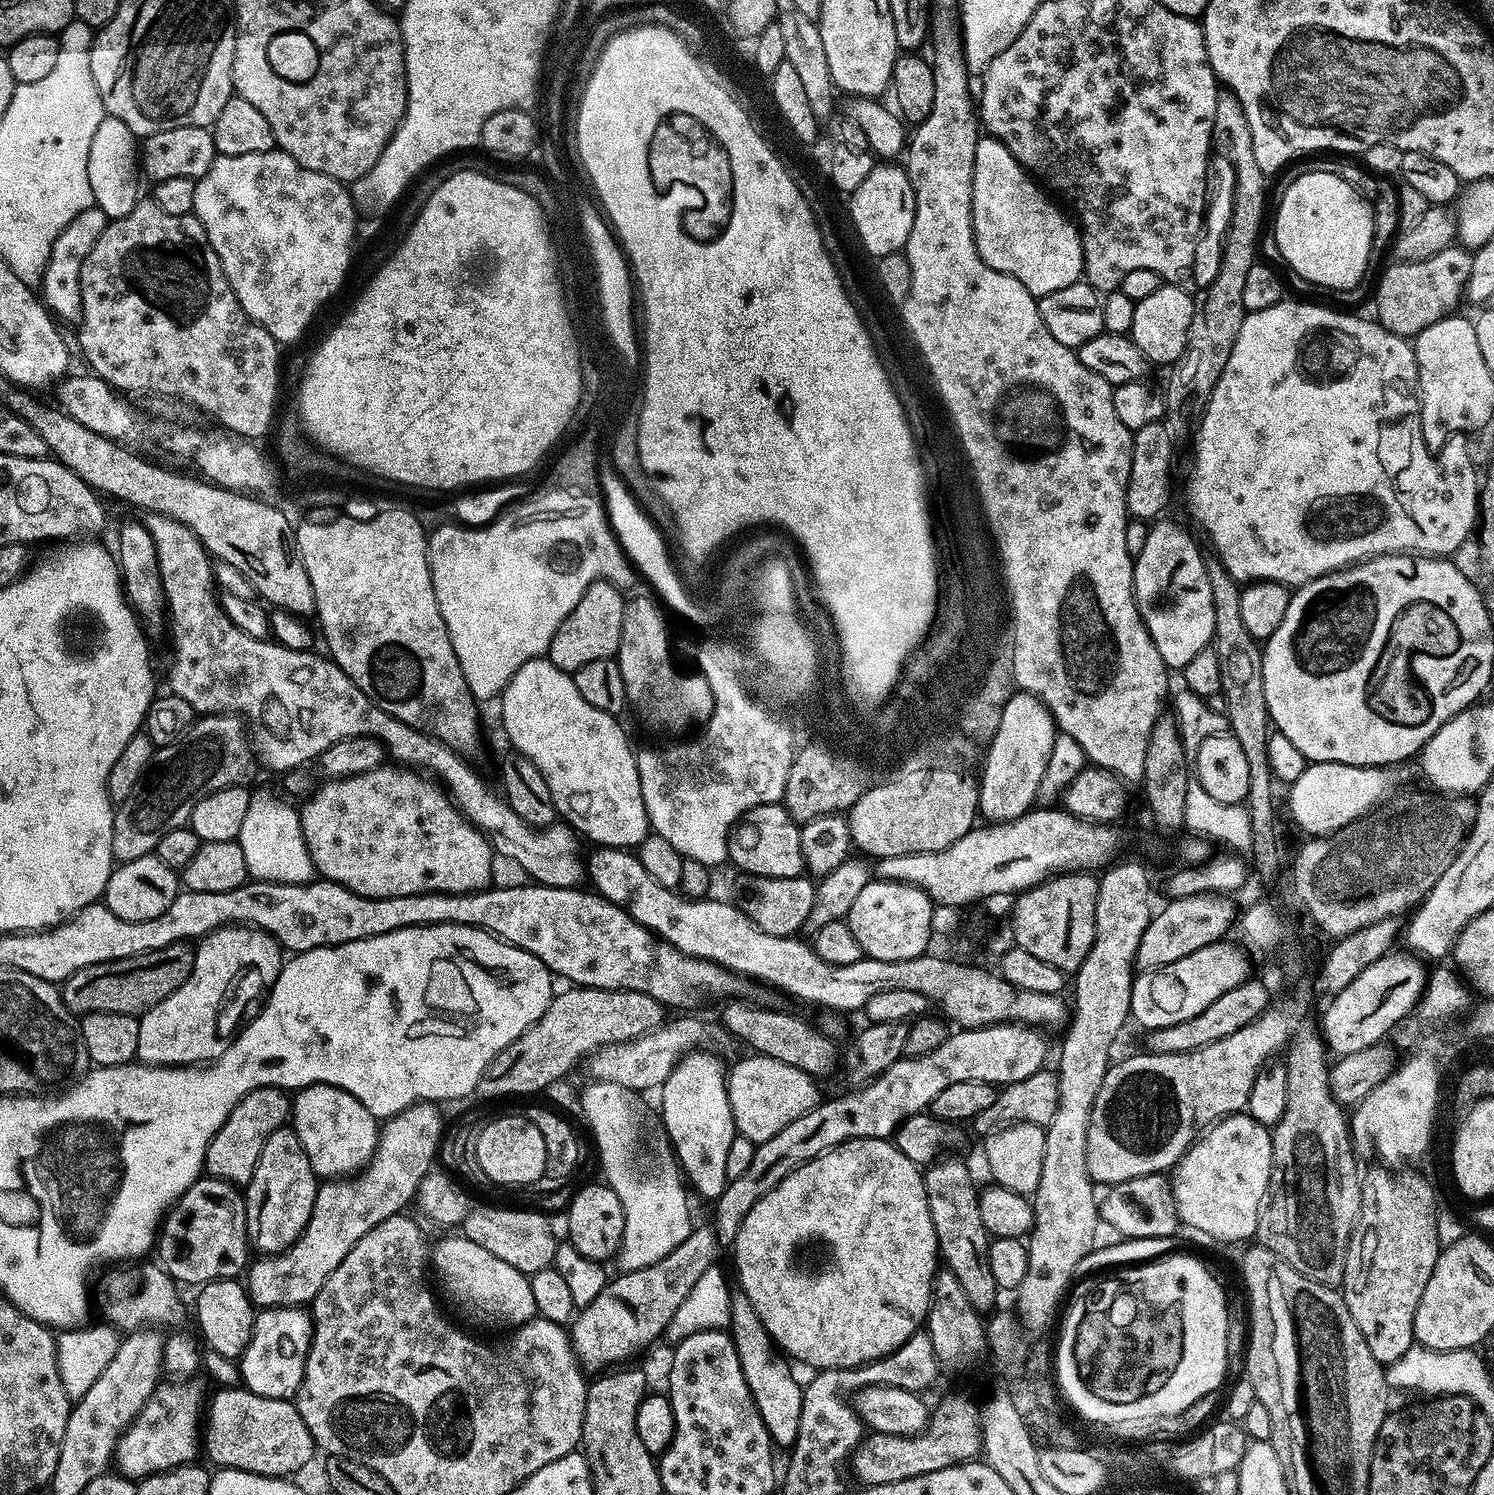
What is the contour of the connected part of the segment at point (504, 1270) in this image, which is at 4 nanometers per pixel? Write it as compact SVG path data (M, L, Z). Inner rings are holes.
M448 1234L445 1240L433 1243L430 1248L430 1268L434 1280L440 1283L439 1291L456 1307L460 1316L484 1328L515 1330L537 1315L534 1294L530 1294L530 1279L525 1273L514 1270L510 1262L494 1258L490 1250L482 1250L478 1242L470 1242L463 1234Z

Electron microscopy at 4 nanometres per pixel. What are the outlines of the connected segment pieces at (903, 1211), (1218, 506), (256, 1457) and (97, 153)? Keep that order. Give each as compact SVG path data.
M891 1139L848 1140L798 1166L790 1175L782 1178L777 1188L754 1202L736 1235L735 1252L736 1272L740 1275L739 1291L750 1298L764 1329L772 1337L773 1345L781 1353L789 1352L794 1359L809 1364L812 1370L858 1368L862 1364L869 1364L871 1360L880 1360L921 1331L928 1318L928 1307L932 1305L932 1281L938 1271L938 1249L930 1206L926 1202L924 1173L914 1162L910 1162L910 1158L906 1158L906 1154L902 1154L902 1150L896 1148Z
M1285 298L1274 306L1266 306L1266 310L1247 313L1242 326L1236 335L1234 346L1230 350L1230 358L1214 386L1214 390L1208 396L1208 403L1204 405L1196 428L1196 441L1192 444L1192 469L1188 472L1188 481L1184 484L1184 504L1192 515L1192 520L1204 531L1206 539L1212 543L1211 550L1214 556L1220 560L1225 570L1232 575L1237 582L1251 582L1254 580L1273 580L1285 586L1299 586L1314 578L1336 572L1339 568L1347 568L1350 564L1359 563L1370 556L1387 556L1390 552L1407 552L1422 556L1439 556L1441 558L1451 557L1451 552L1456 552L1468 540L1468 535L1473 535L1478 524L1478 476L1476 480L1476 468L1472 465L1472 456L1468 453L1468 444L1463 435L1456 434L1444 441L1439 449L1440 460L1435 460L1433 453L1424 442L1424 432L1420 428L1420 398L1418 395L1418 366L1416 365L1416 349L1405 337L1386 330L1375 319L1363 320L1360 316L1351 316L1348 312L1335 312L1332 308L1323 308L1320 304L1307 304L1304 300L1291 300Z
M237 1386L221 1387L207 1401L206 1415L202 1420L202 1452L220 1468L237 1468L259 1476L288 1478L293 1475L291 1472L306 1467L312 1460L312 1452L316 1451L316 1442L292 1400L262 1398L243 1386Z
M105 115L104 120L98 122L98 130L94 130L94 139L90 142L86 174L90 178L94 205L101 208L109 220L117 220L134 210L136 201L142 196L142 176L138 171L138 138L130 130L130 126L126 126L126 122L110 115Z

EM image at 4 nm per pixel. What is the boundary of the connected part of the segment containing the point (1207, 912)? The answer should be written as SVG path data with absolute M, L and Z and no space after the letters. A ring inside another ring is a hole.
M1199 892L1196 895L1175 897L1160 911L1153 915L1136 951L1135 967L1139 971L1156 969L1158 966L1169 965L1202 946L1221 941L1230 924L1235 923L1238 908L1229 895L1223 893Z

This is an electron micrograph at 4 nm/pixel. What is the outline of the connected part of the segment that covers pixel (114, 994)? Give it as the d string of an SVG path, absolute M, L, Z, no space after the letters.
M181 942L162 950L86 966L63 981L64 1005L73 1014L113 1012L119 1016L139 1017L170 994L174 994L174 990L178 990L178 986L182 986L182 982L190 978L195 957L195 951L187 943Z

